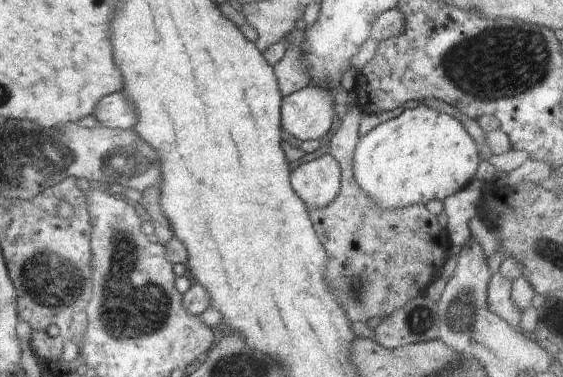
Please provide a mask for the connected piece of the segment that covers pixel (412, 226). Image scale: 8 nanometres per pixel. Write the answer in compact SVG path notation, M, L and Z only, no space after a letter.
M353 94L347 104L350 104L350 108L344 113L340 126L330 137L327 149L328 154L336 159L341 169L339 194L328 207L307 212L314 231L327 253L325 280L329 288L335 298L341 301L351 322L367 322L372 317L386 317L401 308L408 300L425 293L434 275L439 277L443 272L441 268L447 258L449 241L444 226L426 209L426 206L414 204L401 210L389 210L374 202L358 185L353 174L352 156L354 148L358 145L358 126L362 121L362 112Z

